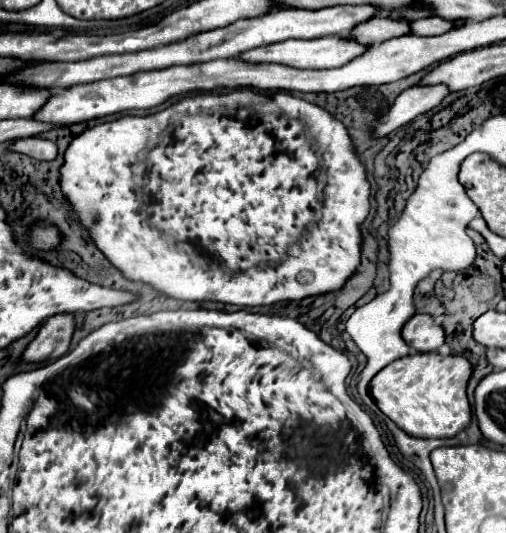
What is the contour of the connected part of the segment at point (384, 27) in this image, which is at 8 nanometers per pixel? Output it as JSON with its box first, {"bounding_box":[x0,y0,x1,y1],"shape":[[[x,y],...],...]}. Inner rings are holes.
{"bounding_box":[348,18,408,46],"shape":[[[372,18],[366,22],[356,24],[350,32],[348,38],[352,38],[354,42],[362,44],[362,46],[372,46],[372,44],[380,44],[384,40],[396,38],[396,36],[404,36],[408,32],[408,22],[392,22],[392,20],[382,20],[382,18]]]}

